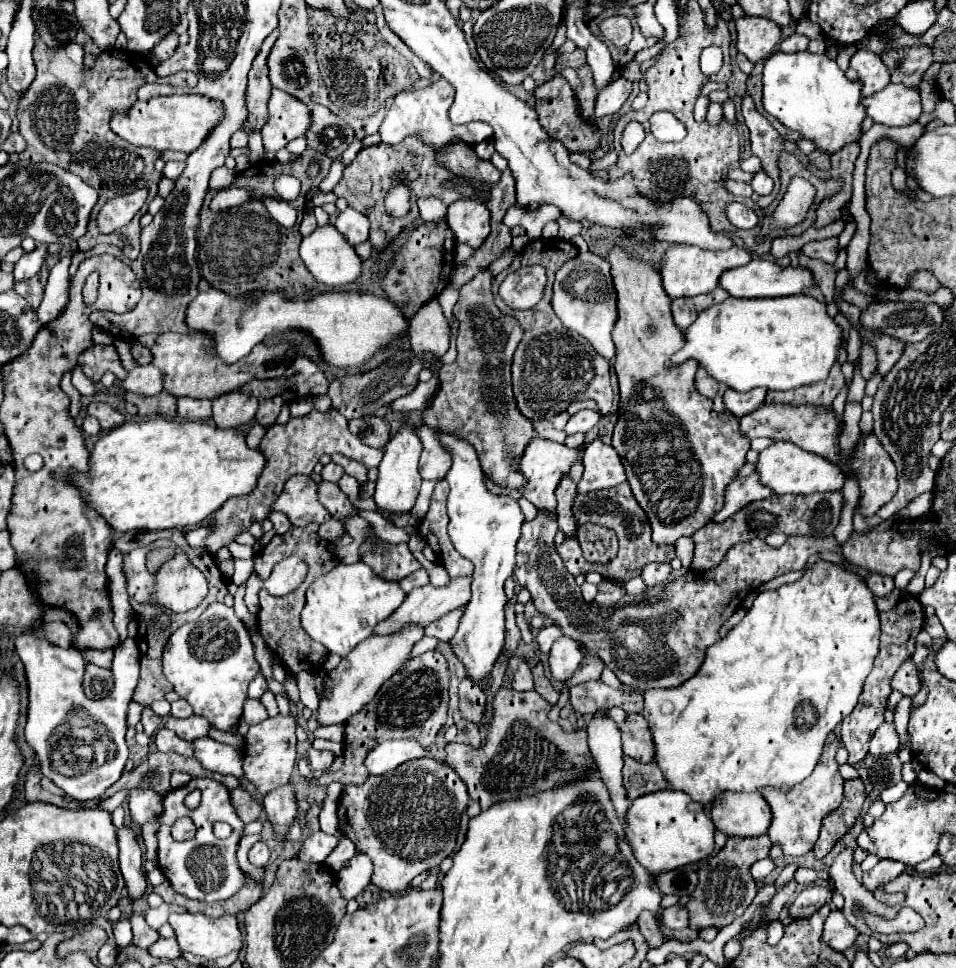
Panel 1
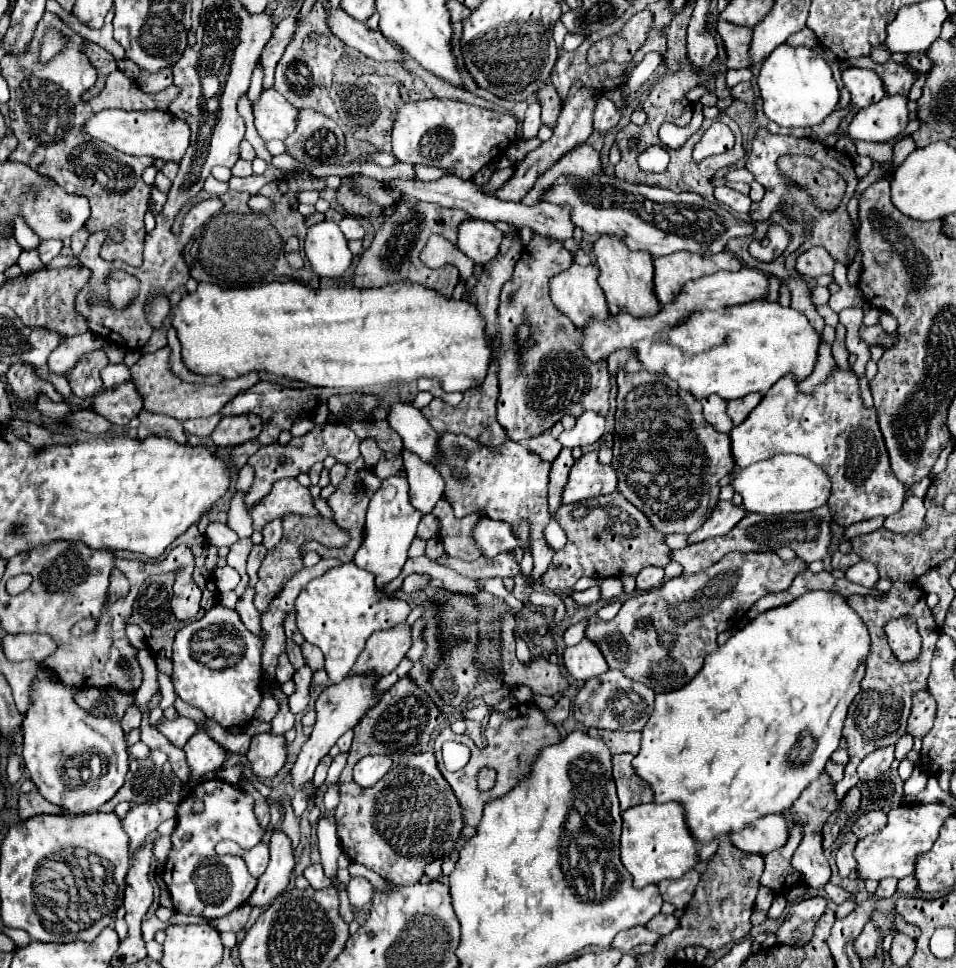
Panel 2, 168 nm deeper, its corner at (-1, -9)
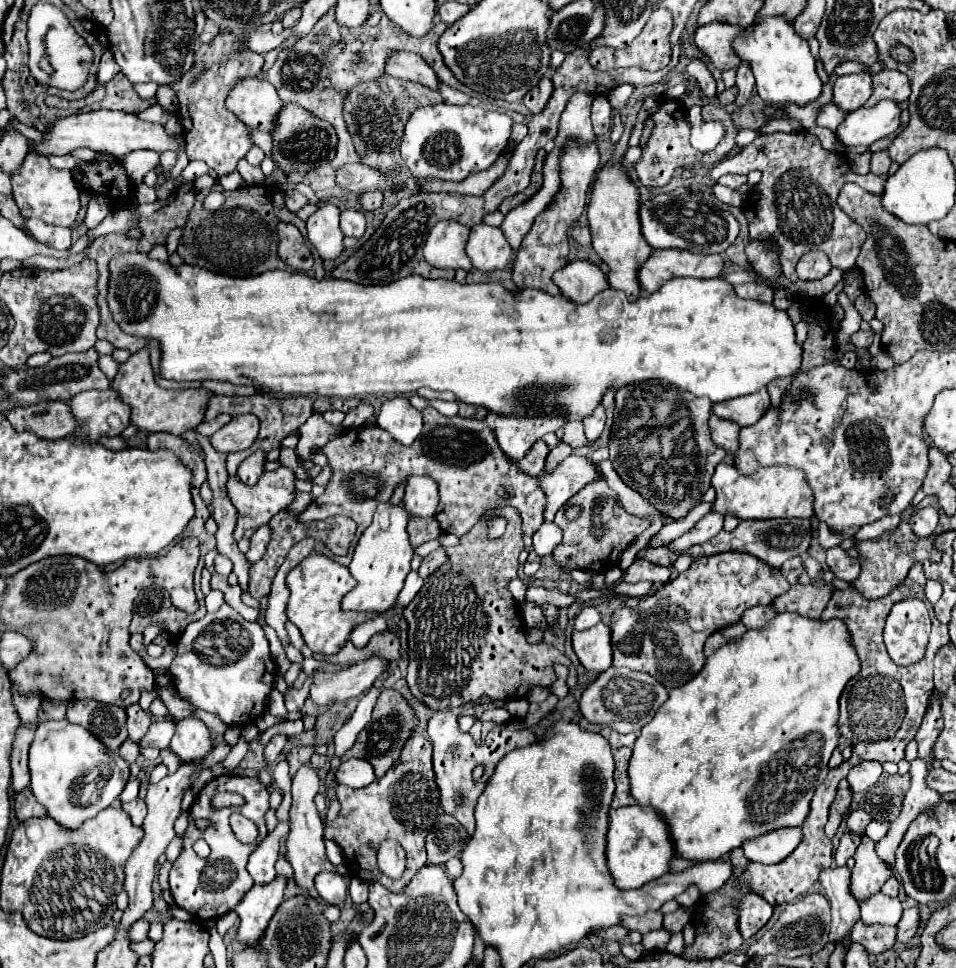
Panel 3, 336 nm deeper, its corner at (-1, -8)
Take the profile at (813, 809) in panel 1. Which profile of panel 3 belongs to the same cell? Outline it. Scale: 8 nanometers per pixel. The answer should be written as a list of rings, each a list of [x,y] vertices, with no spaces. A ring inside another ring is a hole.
[[[829,868],[823,870],[819,876],[821,886],[825,888],[825,896],[831,904],[831,932],[829,932],[829,942],[839,944],[847,936],[851,936],[853,924],[859,920],[859,904],[851,896],[849,890],[849,868]]]

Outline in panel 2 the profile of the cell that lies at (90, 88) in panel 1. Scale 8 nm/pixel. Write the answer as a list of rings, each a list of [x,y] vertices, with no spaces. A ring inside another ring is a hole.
[[[45,13],[43,21],[39,21],[37,25],[29,53],[25,53],[23,57],[5,55],[1,59],[1,75],[11,89],[11,99],[9,99],[11,129],[19,139],[19,145],[9,155],[9,161],[25,163],[31,169],[51,177],[67,193],[85,195],[91,203],[91,217],[85,225],[89,233],[101,231],[113,223],[123,223],[125,225],[123,261],[129,263],[131,267],[139,267],[141,253],[143,253],[143,239],[145,239],[143,217],[147,213],[147,205],[151,199],[151,185],[147,185],[141,175],[147,167],[153,165],[155,159],[131,157],[105,143],[93,141],[91,137],[85,137],[85,133],[81,133],[81,125],[85,125],[89,117],[111,107],[125,109],[125,111],[133,111],[133,109],[165,111],[169,109],[171,101],[177,97],[181,89],[169,85],[159,93],[143,93],[135,81],[115,71],[107,77],[105,89],[97,97],[93,97],[91,101],[83,101],[81,95],[95,83],[95,67],[89,63],[89,59],[81,53],[79,47],[81,47],[81,37],[77,37],[67,25],[63,25],[63,21],[57,15]],[[47,29],[57,29],[61,33],[69,31],[69,45],[65,47],[63,55],[55,55],[51,61],[41,63],[39,61],[41,41]],[[19,117],[35,131],[35,135],[19,135]]]

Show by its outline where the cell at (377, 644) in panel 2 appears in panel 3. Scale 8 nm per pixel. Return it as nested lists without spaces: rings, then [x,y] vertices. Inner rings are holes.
[[[369,658],[335,674],[321,672],[313,678],[311,700],[317,706],[327,706],[329,702],[345,702],[361,696],[371,688],[373,680],[387,668],[387,664],[387,660]]]

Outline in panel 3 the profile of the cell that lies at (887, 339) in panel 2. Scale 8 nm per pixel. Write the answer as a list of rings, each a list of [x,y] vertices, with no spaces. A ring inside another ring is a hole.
[[[859,330],[857,334],[851,336],[851,342],[857,348],[869,348],[871,346],[871,330]]]

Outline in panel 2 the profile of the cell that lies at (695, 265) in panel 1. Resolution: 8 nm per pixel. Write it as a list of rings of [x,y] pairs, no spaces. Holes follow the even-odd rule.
[[[673,253],[655,259],[655,295],[665,305],[671,303],[687,281],[695,281],[717,271],[739,271],[739,259],[729,253],[697,255],[697,253]]]

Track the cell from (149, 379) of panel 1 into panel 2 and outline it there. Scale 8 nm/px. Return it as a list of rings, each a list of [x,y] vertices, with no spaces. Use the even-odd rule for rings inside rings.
[[[127,381],[119,387],[97,393],[93,399],[93,409],[111,423],[125,427],[143,409],[141,393],[137,393],[137,385],[133,385],[133,381]]]

